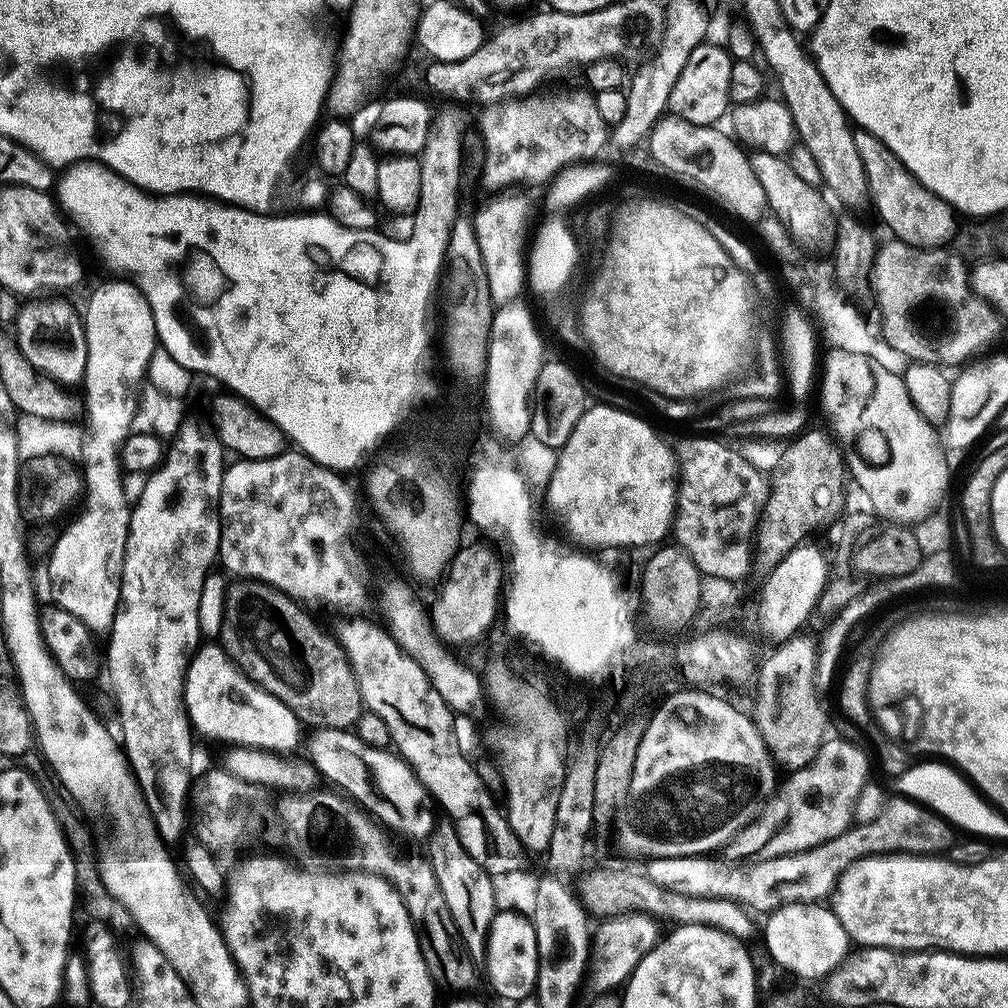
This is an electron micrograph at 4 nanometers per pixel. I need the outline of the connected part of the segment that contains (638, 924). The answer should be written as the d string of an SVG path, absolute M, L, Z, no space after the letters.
M628 913L599 923L590 936L587 987L592 987L593 993L601 995L623 985L641 958L652 951L659 941L660 933L656 924L657 921L645 913Z

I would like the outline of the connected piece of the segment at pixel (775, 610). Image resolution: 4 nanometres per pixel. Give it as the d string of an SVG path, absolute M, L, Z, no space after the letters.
M787 552L767 573L760 592L760 628L775 642L793 639L796 632L817 611L817 604L827 585L830 564L823 552Z

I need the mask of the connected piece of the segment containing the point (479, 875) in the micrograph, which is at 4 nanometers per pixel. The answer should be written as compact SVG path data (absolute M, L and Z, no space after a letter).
M447 818L433 827L426 841L426 847L428 847L426 860L436 876L438 889L444 896L457 937L472 962L483 963L487 955L488 928L498 910L495 881L485 868L474 862L462 848L456 828Z

